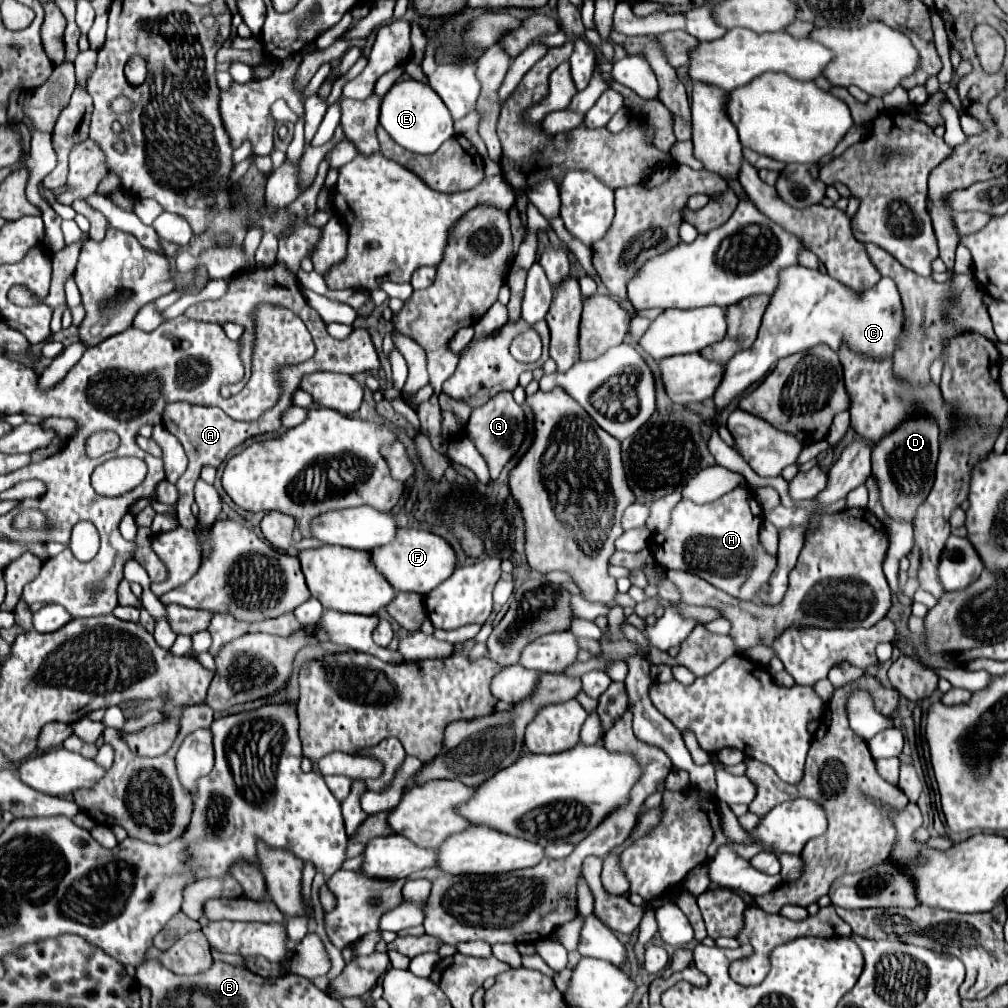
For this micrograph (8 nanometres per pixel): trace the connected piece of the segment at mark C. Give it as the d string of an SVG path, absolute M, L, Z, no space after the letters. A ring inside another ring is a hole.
M792 265L782 271L782 285L778 285L772 295L756 343L752 349L736 353L728 361L726 377L722 379L718 393L714 393L716 409L726 407L734 397L760 381L780 359L808 351L820 343L826 343L836 353L846 345L852 353L870 361L884 361L894 357L896 349L902 347L902 341L904 307L890 277L882 277L872 289L858 293L822 271Z

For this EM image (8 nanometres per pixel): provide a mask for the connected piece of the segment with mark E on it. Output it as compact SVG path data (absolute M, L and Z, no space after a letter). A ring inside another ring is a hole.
M402 79L392 85L392 89L382 99L380 109L380 125L386 133L404 149L420 155L434 153L446 139L454 137L454 121L430 85L424 85L416 79Z

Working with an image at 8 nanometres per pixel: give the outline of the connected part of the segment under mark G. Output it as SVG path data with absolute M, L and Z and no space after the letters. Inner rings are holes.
M502 391L502 393L494 395L486 405L474 409L470 415L470 421L466 425L466 437L476 445L476 449L480 451L484 461L488 463L492 479L496 479L500 475L500 471L510 463L510 459L518 453L526 435L528 435L526 413L514 401L512 391Z

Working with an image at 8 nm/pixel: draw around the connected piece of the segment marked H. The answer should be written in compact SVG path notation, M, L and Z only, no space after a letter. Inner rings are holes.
M736 487L708 505L694 505L690 499L682 499L672 511L670 527L662 535L664 541L652 541L648 547L662 569L692 571L732 597L752 599L776 565L776 559L766 557L764 549L760 547L760 525L762 509L752 499L750 489ZM758 569L762 573L756 573Z

